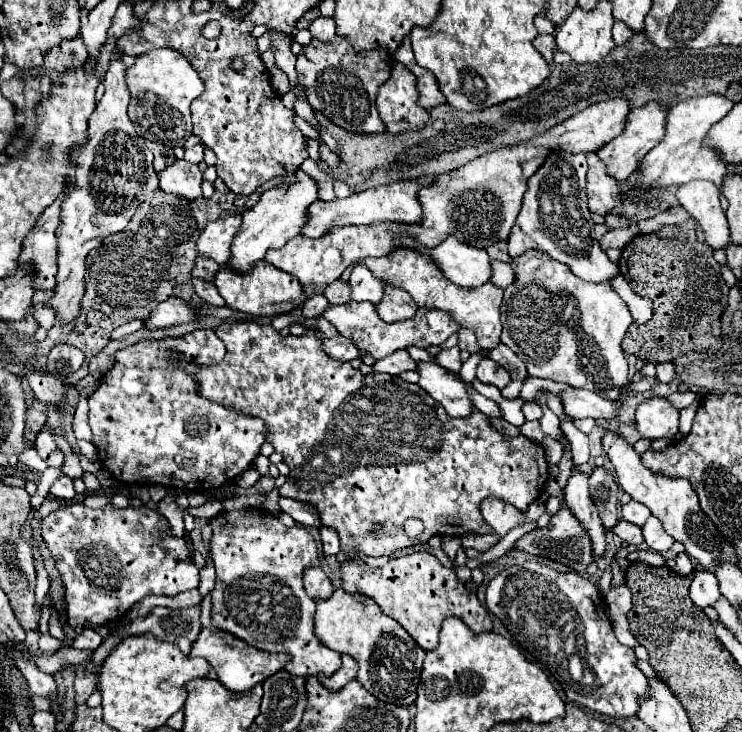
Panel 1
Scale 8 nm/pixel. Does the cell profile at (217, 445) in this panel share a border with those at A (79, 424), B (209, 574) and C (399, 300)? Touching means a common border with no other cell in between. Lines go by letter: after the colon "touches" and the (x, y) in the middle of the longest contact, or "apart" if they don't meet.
A: touches (87, 420)
B: apart
C: apart

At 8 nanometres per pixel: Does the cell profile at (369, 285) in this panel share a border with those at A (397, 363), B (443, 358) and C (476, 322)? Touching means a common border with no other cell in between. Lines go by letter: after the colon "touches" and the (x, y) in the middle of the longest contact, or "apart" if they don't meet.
A: apart
B: apart
C: touches (373, 273)

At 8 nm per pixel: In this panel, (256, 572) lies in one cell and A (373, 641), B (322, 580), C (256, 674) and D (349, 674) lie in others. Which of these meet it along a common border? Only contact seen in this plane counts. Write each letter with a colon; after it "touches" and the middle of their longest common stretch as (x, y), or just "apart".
A: touches (317, 636)
B: touches (303, 584)
C: touches (243, 639)
D: touches (334, 671)

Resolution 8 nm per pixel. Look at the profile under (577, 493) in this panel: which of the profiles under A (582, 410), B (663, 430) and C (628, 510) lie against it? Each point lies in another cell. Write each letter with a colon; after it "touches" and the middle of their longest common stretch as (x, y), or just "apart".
A: apart
B: apart
C: apart

